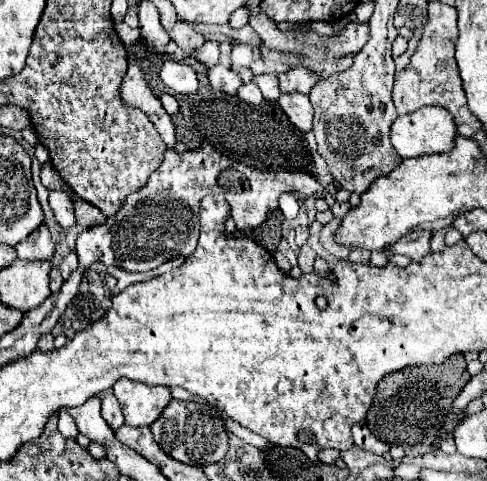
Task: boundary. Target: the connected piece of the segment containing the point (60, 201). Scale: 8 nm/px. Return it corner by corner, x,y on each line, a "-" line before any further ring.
52,190
48,202
50,202
50,208
52,208
58,224
60,224
64,230
76,226
74,200
72,200
72,194
70,194
68,190

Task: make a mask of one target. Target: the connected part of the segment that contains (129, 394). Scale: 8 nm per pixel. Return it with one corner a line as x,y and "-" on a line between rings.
120,378
112,390
128,426
150,426
172,400
166,386
148,386
128,378

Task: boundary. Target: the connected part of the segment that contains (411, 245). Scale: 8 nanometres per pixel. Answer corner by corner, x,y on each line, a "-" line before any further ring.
428,230
408,232
408,236
400,238
392,248
386,250
386,254
404,254
414,262
420,262
430,252
430,242
432,242
432,232

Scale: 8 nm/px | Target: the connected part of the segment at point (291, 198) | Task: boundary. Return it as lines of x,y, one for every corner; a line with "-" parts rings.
284,192
280,194
280,212
286,220
294,220
298,214
298,200
296,192

